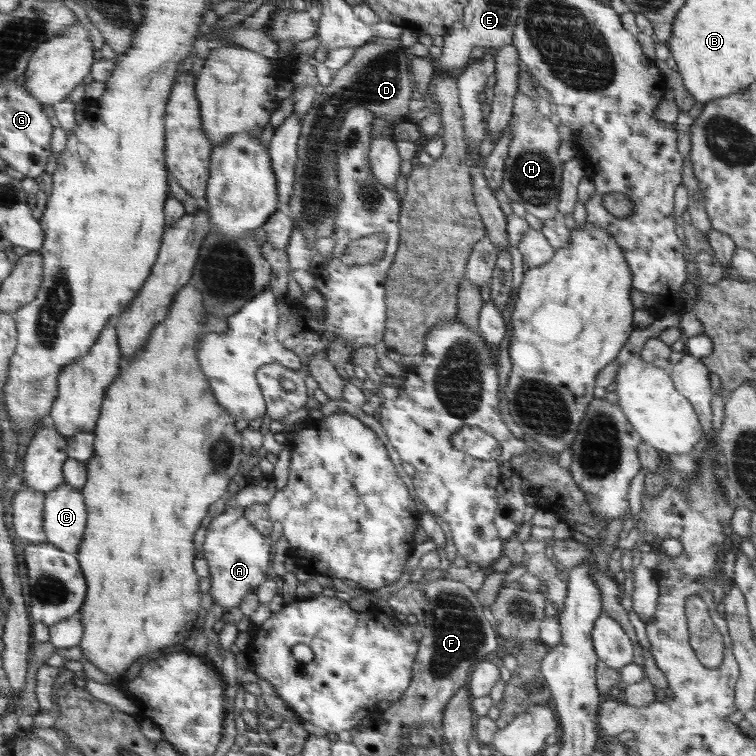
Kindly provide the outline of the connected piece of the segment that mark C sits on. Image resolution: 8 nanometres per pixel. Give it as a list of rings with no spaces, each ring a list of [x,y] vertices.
[[[64,482],[46,494],[43,529],[47,542],[70,554],[78,554],[87,528],[87,504],[82,491]]]

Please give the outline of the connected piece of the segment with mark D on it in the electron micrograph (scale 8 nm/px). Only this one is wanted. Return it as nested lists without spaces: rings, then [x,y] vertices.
[[[373,37],[368,43],[355,49],[352,58],[335,75],[332,82],[324,87],[322,94],[317,94],[310,110],[301,120],[301,133],[298,142],[298,165],[295,168],[295,184],[285,209],[295,221],[302,234],[307,238],[310,250],[315,249],[318,238],[331,237],[335,232],[339,210],[339,178],[337,177],[335,140],[343,124],[343,118],[354,107],[367,107],[375,111],[378,118],[392,124],[408,119],[408,104],[413,92],[414,83],[410,80],[410,56],[402,50],[399,38]]]

